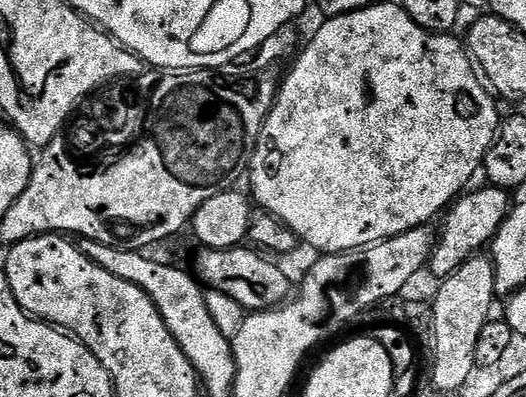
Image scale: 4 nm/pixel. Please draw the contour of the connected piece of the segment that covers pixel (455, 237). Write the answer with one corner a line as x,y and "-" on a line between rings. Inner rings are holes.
475,187
459,196
445,213
438,232
438,243
434,245
428,265
429,271
434,271
438,278
450,276
461,264
479,255
500,230
500,222
504,222
510,209
510,196
507,189
485,187

